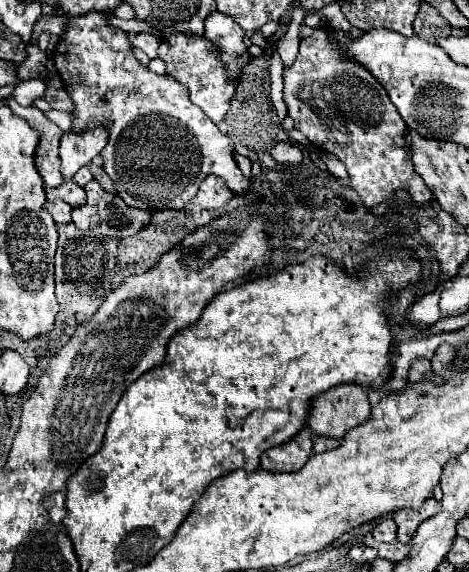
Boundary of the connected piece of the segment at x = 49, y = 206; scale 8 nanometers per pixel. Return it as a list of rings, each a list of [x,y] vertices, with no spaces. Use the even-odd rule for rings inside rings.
[[[55,200],[55,202],[47,202],[45,204],[45,210],[53,216],[55,224],[67,224],[71,222],[71,206],[67,202],[61,202],[61,200]]]

